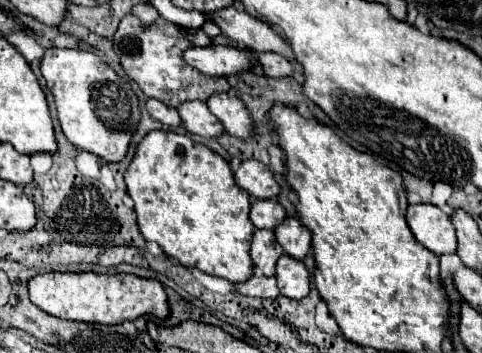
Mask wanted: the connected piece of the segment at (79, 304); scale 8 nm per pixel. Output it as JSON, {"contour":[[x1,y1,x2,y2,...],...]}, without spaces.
{"contour":[[82,272,82,274,40,274,34,276,28,282,30,300,40,310,64,318,64,320,76,320,76,322,88,322,88,324,122,324,126,320,136,320,140,316,154,316,154,318,168,318,170,306,168,296,164,292,164,286,158,280,146,280,138,278,134,274,94,274,94,272]]}

